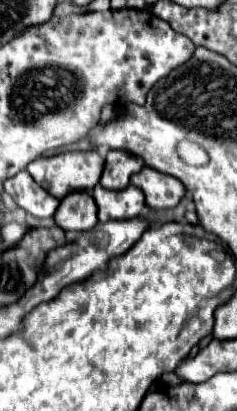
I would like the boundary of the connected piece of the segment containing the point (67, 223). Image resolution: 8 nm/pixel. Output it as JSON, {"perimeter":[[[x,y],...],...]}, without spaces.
{"perimeter":[[[71,192],[61,200],[53,218],[65,232],[85,232],[97,224],[97,204],[89,192]]]}

